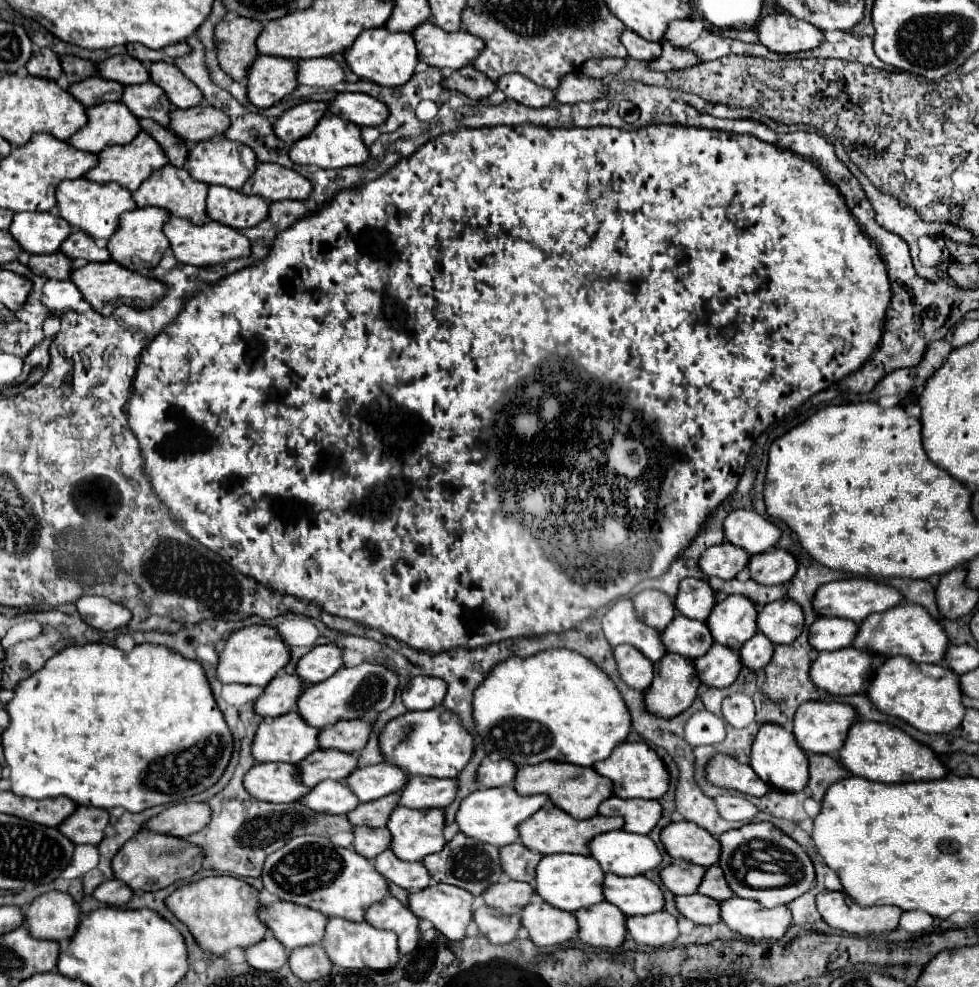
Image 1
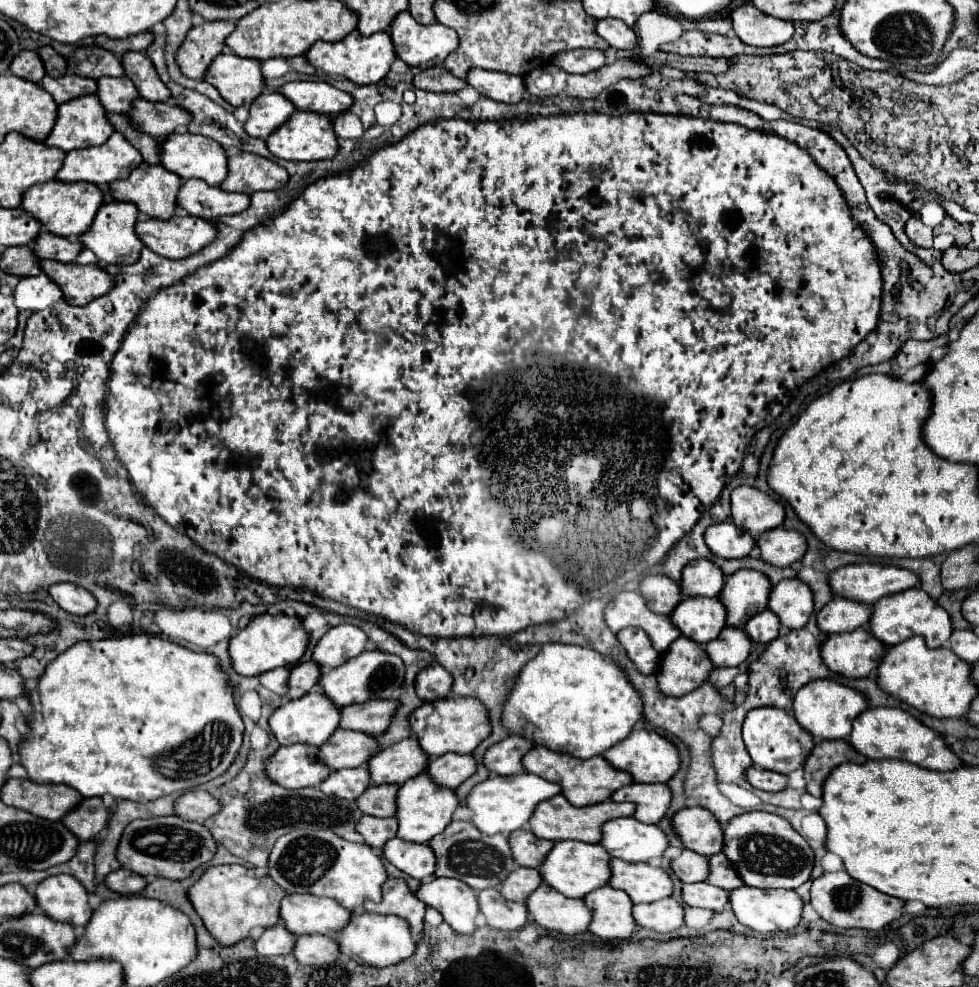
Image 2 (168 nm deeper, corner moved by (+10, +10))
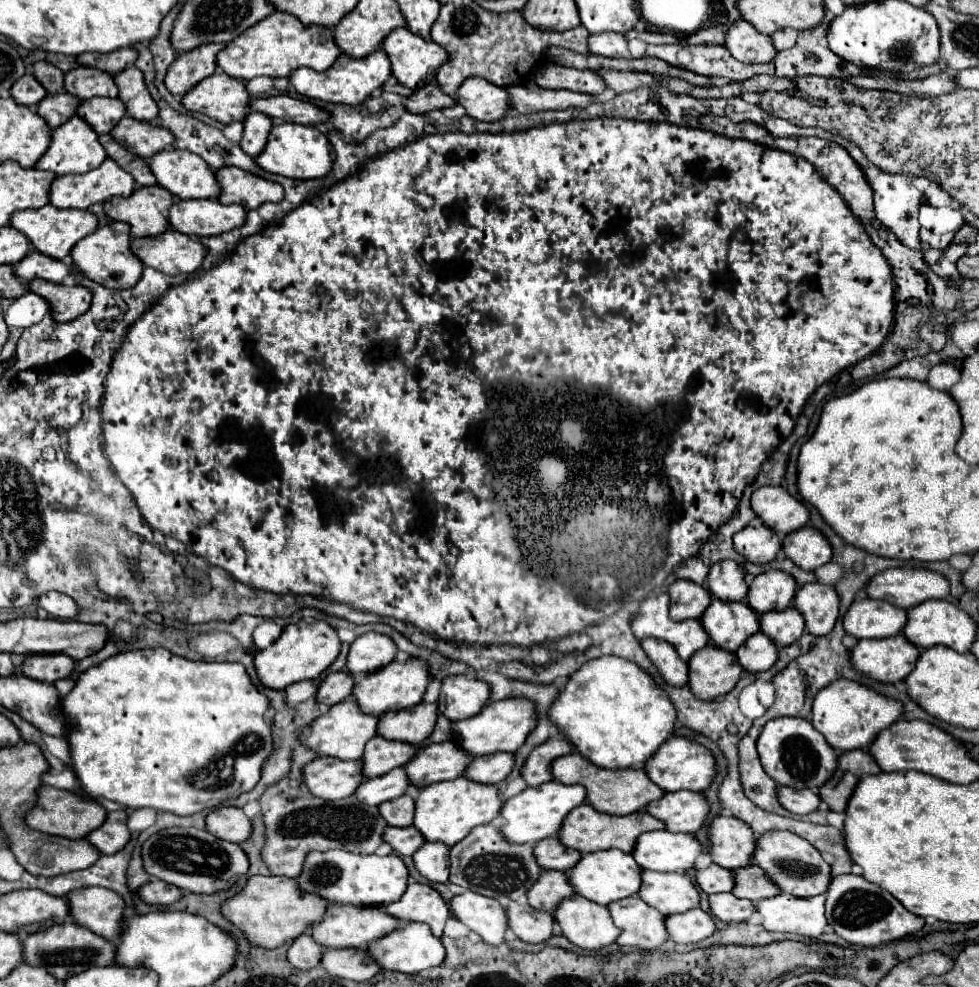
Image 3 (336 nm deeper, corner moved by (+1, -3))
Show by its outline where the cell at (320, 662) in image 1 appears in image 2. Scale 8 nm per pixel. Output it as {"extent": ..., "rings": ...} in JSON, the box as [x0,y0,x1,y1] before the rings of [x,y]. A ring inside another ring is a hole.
{"extent":[312,626,366,668],"rings":[[[334,626],[318,640],[312,652],[312,660],[322,668],[336,668],[346,660],[358,656],[364,650],[366,640],[366,634],[358,626]]]}

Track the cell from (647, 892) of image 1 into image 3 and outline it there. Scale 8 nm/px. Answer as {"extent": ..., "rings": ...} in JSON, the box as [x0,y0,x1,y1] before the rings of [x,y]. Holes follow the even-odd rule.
{"extent":[639,871,699,917],"rings":[[[641,871],[639,897],[667,917],[699,907],[699,891],[687,873]]]}

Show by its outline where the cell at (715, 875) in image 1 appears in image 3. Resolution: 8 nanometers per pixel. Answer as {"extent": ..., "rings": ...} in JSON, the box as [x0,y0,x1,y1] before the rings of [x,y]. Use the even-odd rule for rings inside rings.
{"extent":[731,865,781,903],"rings":[[[757,865],[735,869],[733,873],[735,873],[735,889],[731,893],[737,897],[745,897],[757,903],[761,899],[781,893],[781,889],[771,879],[765,879],[765,871],[761,871],[761,867]]]}

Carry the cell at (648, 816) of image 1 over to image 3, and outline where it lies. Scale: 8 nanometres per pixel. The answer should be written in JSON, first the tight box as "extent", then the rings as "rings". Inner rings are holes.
{"extent":[647,791,709,833],"rings":[[[677,791],[665,793],[661,799],[647,805],[647,813],[665,821],[669,831],[695,833],[703,827],[709,815],[709,803],[703,793]]]}

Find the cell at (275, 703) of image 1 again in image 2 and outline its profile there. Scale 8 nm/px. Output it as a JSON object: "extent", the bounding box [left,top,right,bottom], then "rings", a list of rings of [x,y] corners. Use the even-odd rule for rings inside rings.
{"extent":[286,662,320,698],"rings":[[[304,662],[294,666],[288,672],[288,684],[286,684],[286,696],[288,698],[300,698],[306,692],[310,692],[320,676],[320,666],[314,662]]]}

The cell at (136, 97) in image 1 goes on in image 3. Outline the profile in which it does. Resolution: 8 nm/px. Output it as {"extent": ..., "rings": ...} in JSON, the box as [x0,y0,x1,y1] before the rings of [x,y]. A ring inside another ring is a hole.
{"extent":[77,97,125,135],"rings":[[[93,97],[77,109],[77,115],[85,119],[99,135],[111,131],[115,123],[125,115],[125,105],[119,99],[107,99],[107,97]]]}

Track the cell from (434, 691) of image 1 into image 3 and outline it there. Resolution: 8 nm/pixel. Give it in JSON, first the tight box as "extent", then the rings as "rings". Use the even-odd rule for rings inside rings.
{"extent":[439,675,491,721],"rings":[[[467,675],[443,679],[439,695],[439,711],[449,721],[461,721],[477,715],[491,697],[491,687],[485,681]]]}

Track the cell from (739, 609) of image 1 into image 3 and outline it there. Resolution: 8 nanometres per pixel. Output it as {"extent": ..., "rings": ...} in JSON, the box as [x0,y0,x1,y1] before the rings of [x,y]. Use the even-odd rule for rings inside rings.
{"extent":[749,569,797,613],"rings":[[[771,569],[757,575],[749,585],[749,605],[757,613],[785,609],[793,603],[795,593],[797,593],[795,579],[789,573]]]}

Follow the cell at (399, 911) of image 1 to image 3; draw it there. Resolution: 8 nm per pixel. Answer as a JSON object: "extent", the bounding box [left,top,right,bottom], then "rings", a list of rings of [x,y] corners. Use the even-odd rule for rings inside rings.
{"extent":[385,883,449,937],"rings":[[[413,883],[407,887],[403,897],[385,907],[387,913],[401,921],[427,923],[435,937],[443,935],[445,921],[449,919],[449,907],[443,897],[425,883]]]}

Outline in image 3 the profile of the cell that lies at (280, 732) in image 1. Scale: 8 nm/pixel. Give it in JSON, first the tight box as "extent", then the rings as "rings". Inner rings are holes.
{"extent":[301,697,379,759],"rings":[[[349,697],[333,705],[319,719],[315,719],[309,731],[301,735],[301,741],[303,745],[315,749],[319,755],[331,755],[337,759],[361,759],[365,743],[377,735],[377,723],[379,723],[379,717],[363,713],[359,709],[359,703],[353,697]]]}

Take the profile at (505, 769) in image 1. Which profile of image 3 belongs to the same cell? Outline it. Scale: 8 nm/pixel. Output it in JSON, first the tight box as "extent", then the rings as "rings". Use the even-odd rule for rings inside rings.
{"extent":[521,737,575,787],"rings":[[[551,737],[543,745],[533,749],[533,753],[529,755],[529,759],[525,761],[525,765],[521,769],[521,775],[527,781],[527,785],[537,787],[541,783],[551,781],[553,779],[551,763],[557,757],[563,757],[571,751],[575,751],[575,747],[571,743],[567,743],[565,737]]]}

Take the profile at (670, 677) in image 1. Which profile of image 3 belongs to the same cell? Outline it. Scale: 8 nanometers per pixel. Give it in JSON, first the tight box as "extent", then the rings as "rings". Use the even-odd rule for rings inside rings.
{"extent":[691,645,743,701],"rings":[[[707,645],[693,655],[691,691],[703,701],[713,701],[733,691],[741,673],[743,669],[739,667],[735,653]]]}

